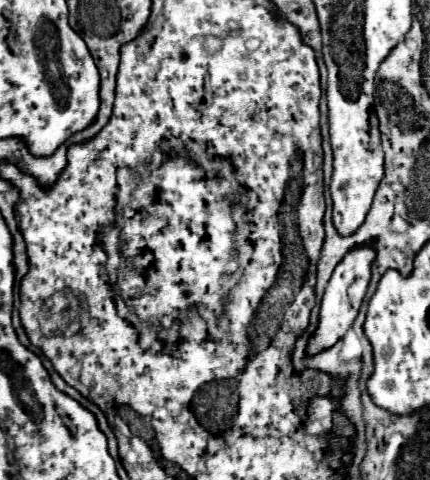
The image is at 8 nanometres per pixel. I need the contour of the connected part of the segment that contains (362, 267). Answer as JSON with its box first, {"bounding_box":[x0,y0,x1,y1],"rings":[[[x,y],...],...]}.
{"bounding_box":[306,246,376,356],"rings":[[[362,246],[362,248],[350,250],[344,256],[344,260],[336,266],[336,270],[334,270],[334,274],[332,274],[328,286],[326,286],[322,304],[320,304],[318,326],[310,334],[308,344],[306,344],[306,356],[316,356],[316,354],[332,348],[338,340],[344,338],[344,334],[348,332],[348,328],[356,320],[358,310],[360,310],[360,304],[364,300],[364,294],[366,294],[366,288],[368,288],[368,282],[370,282],[370,264],[372,264],[374,256],[376,254],[374,254],[372,248]]]}

